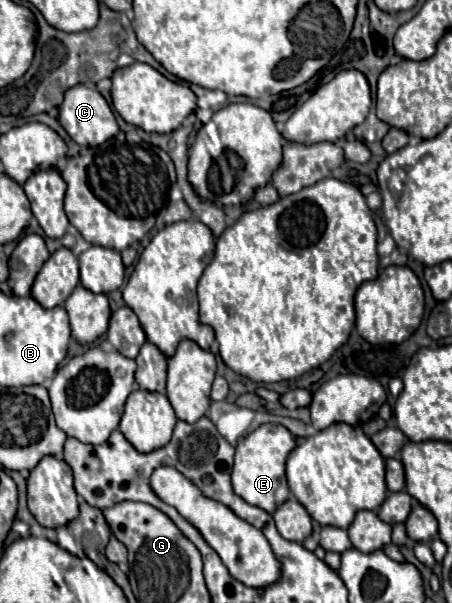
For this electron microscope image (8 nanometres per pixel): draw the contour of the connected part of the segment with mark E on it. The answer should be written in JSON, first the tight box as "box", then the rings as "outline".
{"box":[232,424,296,514],"outline":[[[264,424],[256,428],[252,434],[248,434],[246,438],[242,438],[236,446],[236,458],[232,468],[234,492],[240,498],[244,498],[248,504],[262,508],[268,514],[274,514],[274,510],[280,504],[284,504],[290,496],[284,466],[294,446],[296,446],[296,440],[284,426],[272,426],[272,424]]]}

